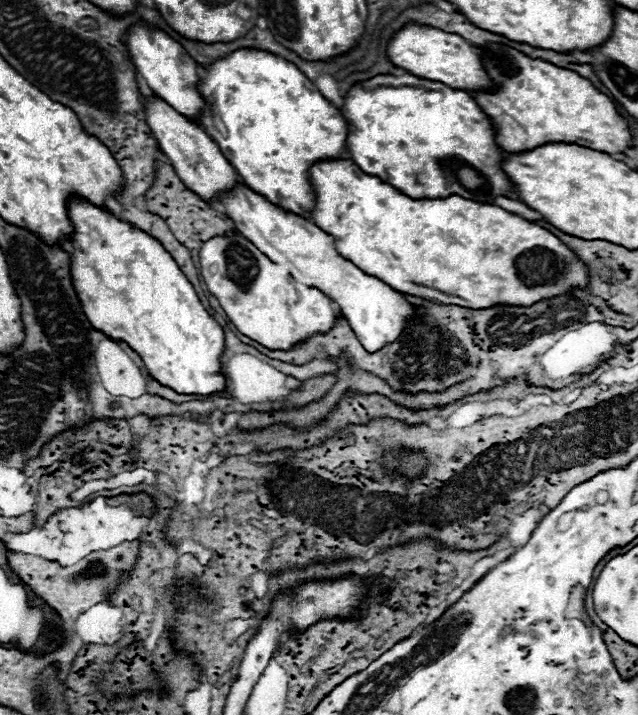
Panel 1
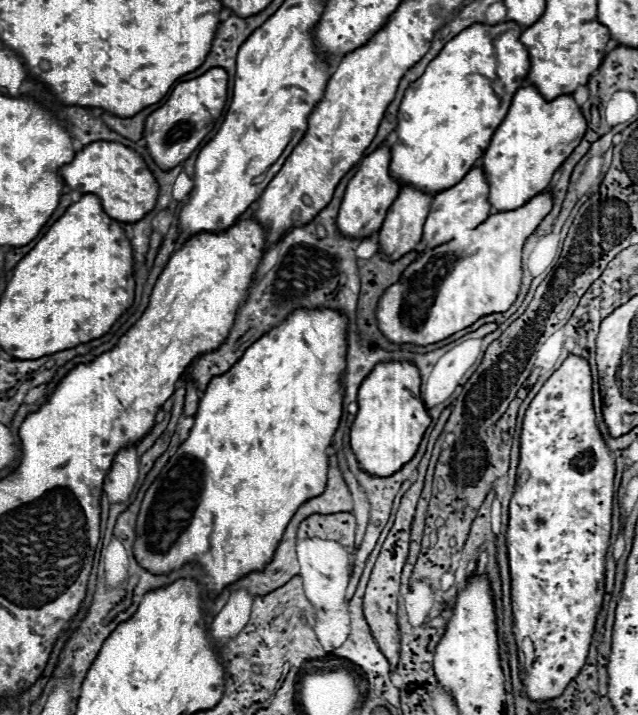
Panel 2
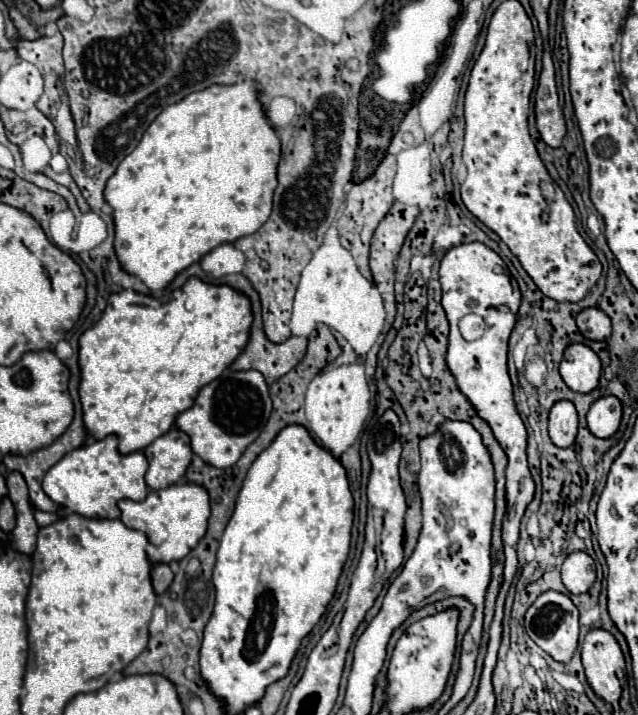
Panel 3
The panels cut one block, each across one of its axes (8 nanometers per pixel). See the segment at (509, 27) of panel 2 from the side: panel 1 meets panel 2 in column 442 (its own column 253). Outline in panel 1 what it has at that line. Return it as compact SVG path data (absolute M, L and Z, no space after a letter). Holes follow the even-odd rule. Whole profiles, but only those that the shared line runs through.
M240 48L212 62L206 68L206 76L200 80L200 94L204 96L210 114L216 116L224 126L204 130L220 146L222 154L236 168L242 182L272 204L308 218L314 206L308 168L318 160L346 156L346 130L344 118L340 118L340 110L332 106L292 62L258 48Z

